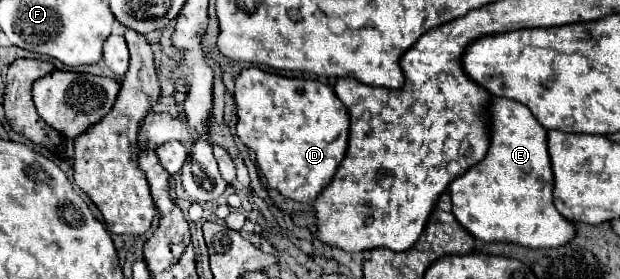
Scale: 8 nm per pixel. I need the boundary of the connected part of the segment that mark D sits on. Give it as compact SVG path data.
M246 68L236 78L236 132L240 140L256 154L256 166L260 174L268 180L268 186L278 190L282 196L312 206L318 194L332 182L344 154L348 148L350 114L348 108L338 100L334 90L316 80L286 78L278 74L264 72L260 68Z

